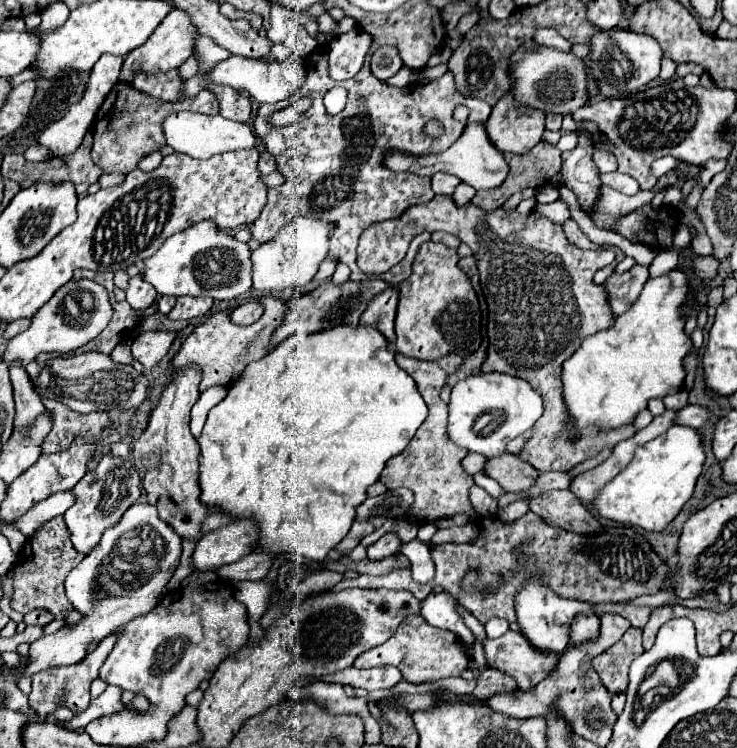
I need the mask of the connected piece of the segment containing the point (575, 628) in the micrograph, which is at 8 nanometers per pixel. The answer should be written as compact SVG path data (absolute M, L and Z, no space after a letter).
M593 613L575 615L571 623L571 641L583 643L583 641L593 641L597 637L599 637L599 617L595 617Z

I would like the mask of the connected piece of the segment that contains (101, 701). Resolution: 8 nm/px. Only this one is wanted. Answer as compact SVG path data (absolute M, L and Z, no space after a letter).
M109 685L97 699L89 701L89 707L85 711L81 711L71 721L59 723L59 725L63 725L69 731L77 731L77 729L85 727L87 723L91 723L91 721L95 721L95 719L99 719L103 715L111 715L111 713L117 713L117 711L125 709L125 705L121 703L121 693L123 693L123 689Z

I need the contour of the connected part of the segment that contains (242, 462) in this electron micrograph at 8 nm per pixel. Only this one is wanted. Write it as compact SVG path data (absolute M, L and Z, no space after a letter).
M333 327L327 331L321 331L317 335L289 335L279 347L275 347L269 355L261 357L259 361L249 363L249 367L243 371L243 375L229 385L227 397L209 411L209 419L203 427L203 433L199 437L201 455L199 455L199 487L201 487L201 503L207 507L221 509L231 519L251 519L259 527L259 539L255 541L253 549L261 549L267 555L291 551L305 559L311 559L315 563L321 563L327 559L327 553L347 535L355 521L355 507L367 499L367 487L373 485L385 463L399 455L419 425L427 417L427 405L423 403L423 397L419 395L415 381L395 363L395 357L391 351L387 351L387 339L373 327Z

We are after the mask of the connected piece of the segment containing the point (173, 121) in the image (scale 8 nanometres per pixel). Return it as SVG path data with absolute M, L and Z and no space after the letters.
M179 111L181 115L169 115L165 119L165 139L167 145L173 147L177 153L185 153L193 159L207 159L217 153L235 151L235 149L251 149L255 147L257 139L245 123L223 119L221 115L203 115L191 111Z

